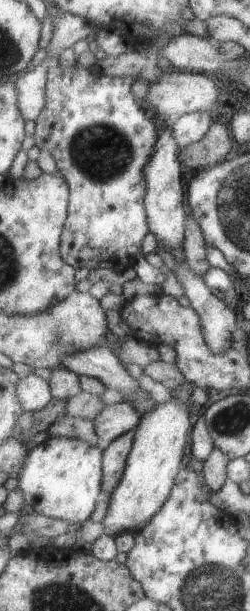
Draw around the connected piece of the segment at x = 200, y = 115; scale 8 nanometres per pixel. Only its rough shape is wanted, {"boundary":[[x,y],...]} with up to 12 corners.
{"boundary":[[192,112],[172,121],[180,148],[200,141],[215,114]]}

